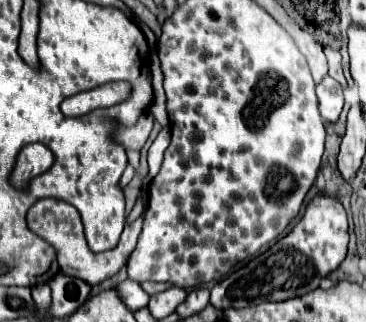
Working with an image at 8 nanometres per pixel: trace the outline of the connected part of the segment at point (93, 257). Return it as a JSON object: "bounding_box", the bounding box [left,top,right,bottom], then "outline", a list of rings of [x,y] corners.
{"bounding_box":[28,199,144,286],"outline":[[[40,199],[28,211],[28,227],[36,235],[40,235],[42,239],[46,239],[48,243],[52,243],[56,247],[58,263],[60,263],[60,273],[70,275],[70,277],[78,277],[78,279],[86,281],[91,286],[98,285],[104,279],[116,275],[126,265],[128,255],[136,247],[136,239],[138,239],[138,235],[142,231],[142,223],[144,223],[144,213],[132,225],[124,227],[124,231],[120,235],[120,241],[118,241],[118,245],[114,249],[93,253],[86,245],[84,231],[82,231],[82,221],[80,221],[78,211],[72,205],[68,205],[66,201],[60,201],[60,199]]]}

